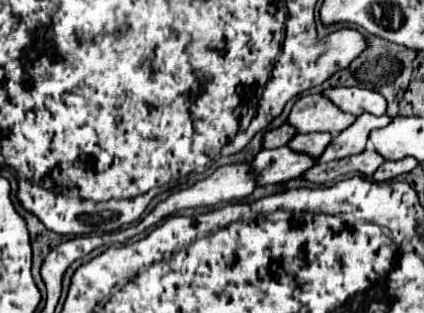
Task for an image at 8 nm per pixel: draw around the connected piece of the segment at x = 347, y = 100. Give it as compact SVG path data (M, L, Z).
M333 87L325 89L323 97L329 97L329 101L335 101L335 105L351 115L385 115L385 99L369 89L357 89L357 87Z

